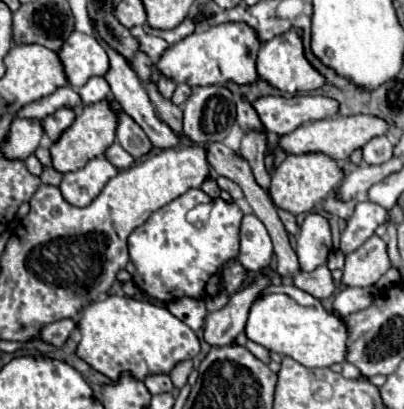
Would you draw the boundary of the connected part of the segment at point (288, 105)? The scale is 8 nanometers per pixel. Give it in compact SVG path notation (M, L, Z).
M321 95L303 97L259 97L253 103L261 123L269 133L287 135L307 121L337 115L337 101Z

